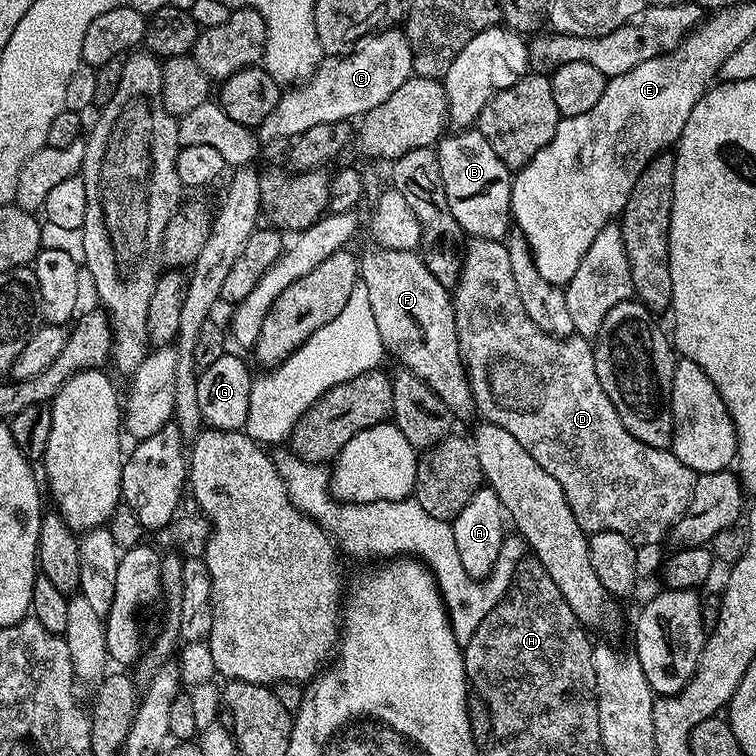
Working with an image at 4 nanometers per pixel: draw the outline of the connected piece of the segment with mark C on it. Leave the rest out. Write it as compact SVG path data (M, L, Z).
M398 28L383 29L360 39L353 52L345 56L325 57L313 76L304 83L289 87L281 93L278 106L271 112L265 122L257 129L261 145L271 139L288 137L291 140L310 130L313 126L333 124L334 121L352 120L363 116L379 103L390 98L394 91L402 86L413 75L413 52L409 45L408 36Z

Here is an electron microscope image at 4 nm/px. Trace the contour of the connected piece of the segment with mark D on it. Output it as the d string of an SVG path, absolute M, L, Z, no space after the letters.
M475 238L467 241L466 247L462 252L460 262L460 276L454 285L454 295L452 296L452 305L454 306L454 318L456 319L456 329L458 330L458 342L460 343L460 353L464 356L464 366L468 370L468 380L472 383L472 403L477 413L481 412L483 419L490 424L497 424L506 430L510 430L510 434L514 434L514 438L518 438L518 442L522 442L522 446L526 446L526 450L530 454L530 458L534 458L534 462L538 462L538 466L542 466L542 470L546 470L546 474L551 474L558 481L558 486L562 486L562 494L566 494L566 502L570 502L570 506L574 510L574 518L578 518L578 526L582 526L582 530L586 533L594 532L617 532L622 534L631 544L643 546L643 544L656 544L660 539L667 537L671 533L672 528L679 522L680 515L688 509L688 503L692 497L692 491L696 485L697 473L692 472L682 462L678 462L678 458L668 448L655 448L654 446L646 446L646 442L638 442L638 438L634 438L634 434L630 434L630 430L626 430L626 426L622 426L622 422L618 418L618 410L614 410L614 402L610 402L610 398L606 394L606 390L602 390L602 382L598 382L598 374L594 366L594 348L591 343L583 336L575 334L567 338L557 338L548 332L544 332L530 318L530 314L526 314L526 306L522 306L522 298L518 298L518 286L514 283L514 270L510 270L510 254L508 253L507 243L498 240L477 240Z

